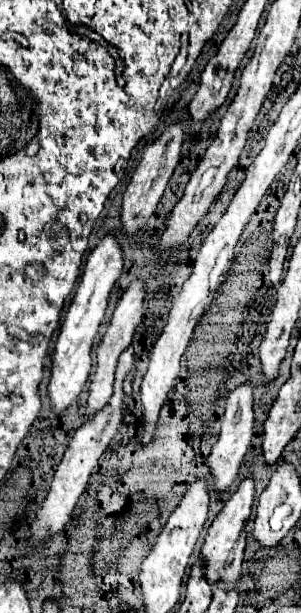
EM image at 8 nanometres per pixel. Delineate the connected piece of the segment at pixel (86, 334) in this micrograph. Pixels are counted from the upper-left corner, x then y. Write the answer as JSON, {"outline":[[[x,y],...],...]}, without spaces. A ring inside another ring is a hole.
{"outline":[[[106,236],[98,244],[98,248],[94,248],[92,254],[88,256],[82,280],[78,284],[78,290],[66,312],[66,320],[62,322],[60,334],[56,338],[56,346],[52,352],[52,372],[50,372],[50,380],[48,380],[50,408],[54,414],[64,412],[76,400],[76,396],[82,392],[82,388],[90,376],[90,368],[92,368],[90,352],[92,352],[94,336],[104,318],[110,290],[116,284],[116,280],[120,278],[120,274],[122,274],[122,250],[114,236]]]}

